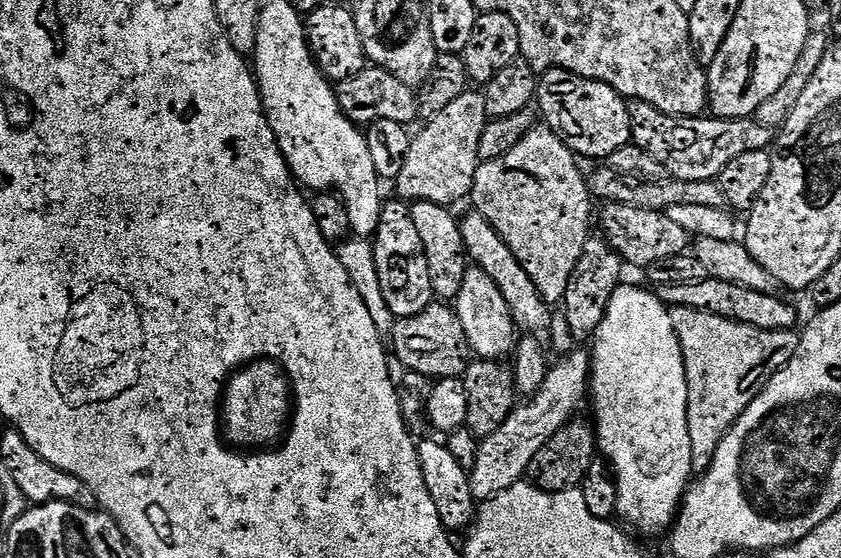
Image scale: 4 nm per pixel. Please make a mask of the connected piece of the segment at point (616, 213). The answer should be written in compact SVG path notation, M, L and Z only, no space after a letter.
M610 204L603 207L603 235L610 247L630 267L644 268L680 255L690 246L688 232L671 221L668 214L634 207L630 204Z

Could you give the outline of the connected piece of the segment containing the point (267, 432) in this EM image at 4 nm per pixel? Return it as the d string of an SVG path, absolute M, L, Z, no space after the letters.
M266 358L245 365L229 377L222 393L220 424L223 439L233 447L244 446L246 450L275 445L285 435L291 412L291 385L283 369Z

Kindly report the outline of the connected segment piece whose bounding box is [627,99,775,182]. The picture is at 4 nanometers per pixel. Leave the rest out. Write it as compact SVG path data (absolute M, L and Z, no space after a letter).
M627 99L633 145L665 167L676 180L698 182L719 179L722 170L735 158L755 150L767 151L775 133L753 117L722 120L713 116L684 117L666 115L641 100Z

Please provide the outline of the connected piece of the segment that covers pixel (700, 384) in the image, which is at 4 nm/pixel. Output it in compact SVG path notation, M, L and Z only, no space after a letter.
M673 308L671 313L686 366L692 467L696 470L703 470L710 466L710 462L714 458L714 450L718 450L722 438L731 430L736 419L746 410L746 406L750 406L750 402L754 402L754 398L764 389L766 382L770 382L770 378L774 374L778 374L778 370L785 368L790 362L790 358L794 358L800 345L800 337L795 331L767 332L761 328L727 320L718 314L710 314L702 310Z

